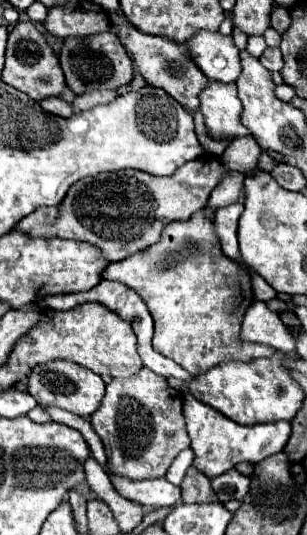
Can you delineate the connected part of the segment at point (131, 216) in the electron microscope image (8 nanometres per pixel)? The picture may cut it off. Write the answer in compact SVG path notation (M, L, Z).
M236 137L220 157L204 153L198 159L182 165L170 177L156 177L136 169L84 177L68 189L68 195L60 205L40 207L40 211L24 217L16 229L42 239L60 237L86 241L88 245L96 245L96 249L104 253L104 259L120 261L154 245L168 223L190 219L192 213L206 205L212 189L228 171L254 171L258 167L260 155L262 149L254 137Z

